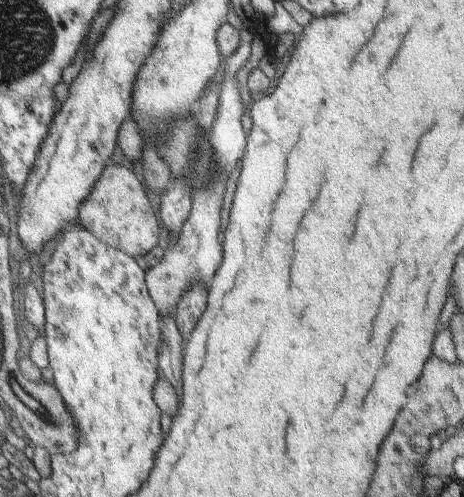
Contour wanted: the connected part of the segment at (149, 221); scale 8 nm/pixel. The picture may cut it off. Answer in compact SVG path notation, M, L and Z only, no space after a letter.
M110 163L91 190L91 196L81 204L79 218L81 226L105 244L129 256L144 256L159 244L159 218L141 180L131 169L132 166Z

